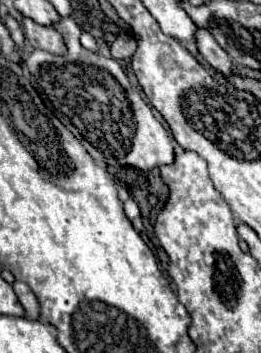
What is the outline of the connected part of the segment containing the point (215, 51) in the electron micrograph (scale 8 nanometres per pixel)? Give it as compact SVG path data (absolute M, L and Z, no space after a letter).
M197 30L197 48L203 54L203 58L223 76L231 76L235 74L233 62L229 58L229 54L225 54L225 50L221 50L221 46L217 46L217 42L213 42L213 36L207 30Z

